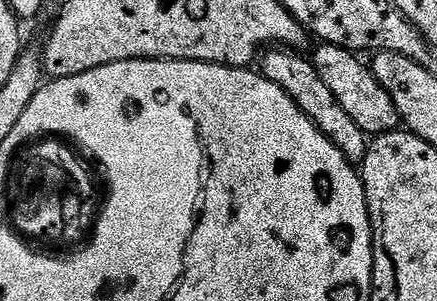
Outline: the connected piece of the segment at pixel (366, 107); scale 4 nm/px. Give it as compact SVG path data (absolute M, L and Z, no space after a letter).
M322 43L312 52L312 58L316 73L320 73L324 85L328 85L328 89L332 89L336 101L340 101L340 105L344 105L348 117L352 117L352 121L356 121L356 125L360 125L360 129L364 129L367 136L373 137L399 130L402 118L396 109L396 101L392 101L392 97L388 97L384 85L380 85L380 81L376 81L373 70L367 64L365 67L358 60L361 58L355 52L331 43Z

